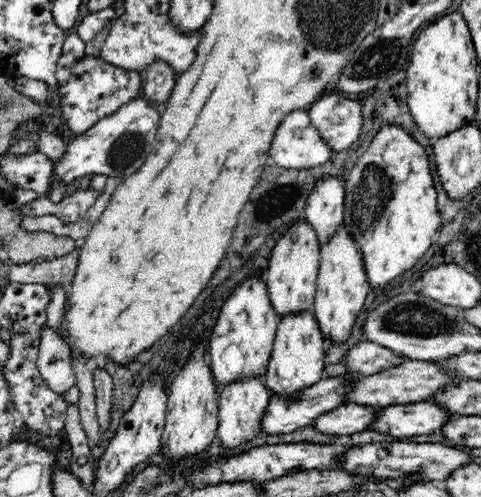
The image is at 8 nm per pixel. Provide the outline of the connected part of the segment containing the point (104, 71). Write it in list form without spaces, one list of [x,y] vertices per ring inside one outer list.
[[[84,56],[74,65],[70,78],[58,88],[61,97],[58,110],[75,135],[84,135],[98,120],[142,95],[143,83],[144,75],[140,71],[114,66],[99,56]]]

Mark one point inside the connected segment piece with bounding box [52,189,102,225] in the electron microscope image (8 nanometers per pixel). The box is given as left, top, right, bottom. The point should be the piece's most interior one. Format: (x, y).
(69, 209)

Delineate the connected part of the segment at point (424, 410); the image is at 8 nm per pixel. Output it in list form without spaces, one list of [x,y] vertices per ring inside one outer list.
[[[426,401],[416,404],[400,404],[380,408],[373,424],[378,434],[391,436],[420,436],[434,434],[436,430],[456,418],[449,409],[436,402]]]

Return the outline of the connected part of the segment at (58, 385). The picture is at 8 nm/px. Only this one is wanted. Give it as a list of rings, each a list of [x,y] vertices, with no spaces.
[[[47,324],[41,330],[37,370],[47,386],[60,396],[76,384],[71,351],[59,334]]]

